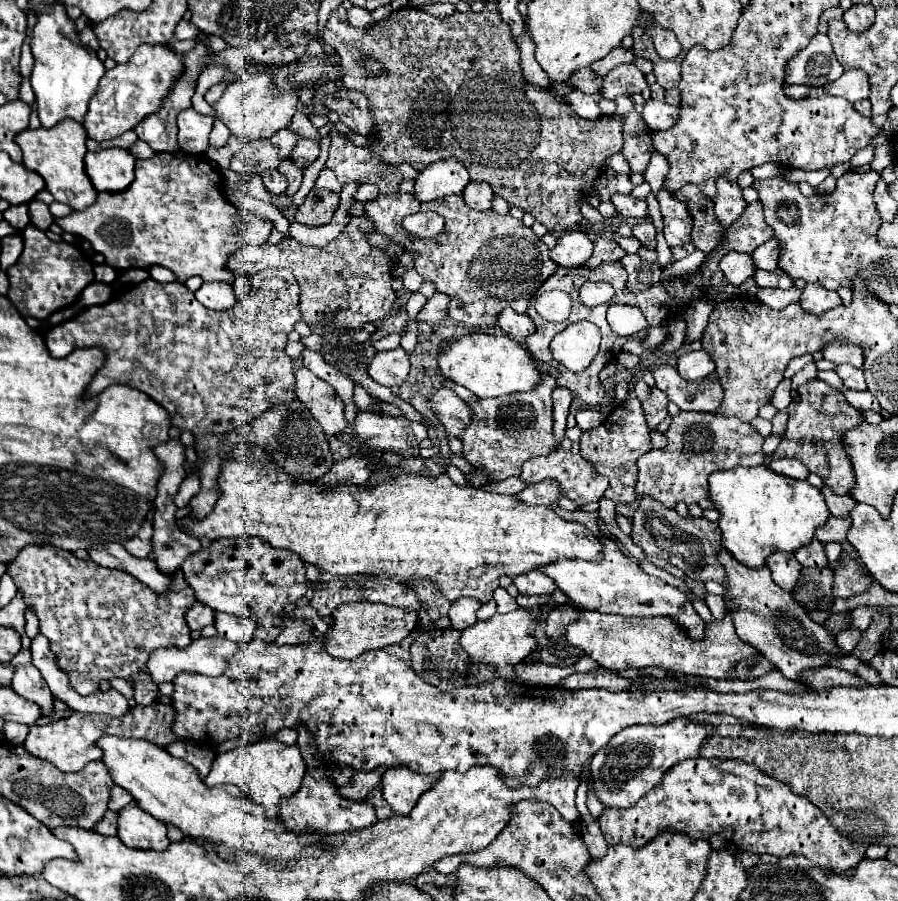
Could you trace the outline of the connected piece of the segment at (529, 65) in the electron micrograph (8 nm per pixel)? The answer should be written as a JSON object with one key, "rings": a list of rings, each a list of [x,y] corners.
{"rings":[[[525,24],[525,30],[521,34],[521,38],[517,40],[519,44],[519,50],[521,50],[521,68],[523,68],[523,76],[529,84],[535,84],[535,86],[551,86],[551,80],[545,76],[545,70],[541,70],[541,66],[537,64],[535,60],[535,44],[531,40],[531,34],[527,30],[527,24]]]}

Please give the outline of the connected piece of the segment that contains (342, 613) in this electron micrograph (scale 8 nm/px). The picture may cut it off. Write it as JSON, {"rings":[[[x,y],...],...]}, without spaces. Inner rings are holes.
{"rings":[[[351,602],[351,604],[339,606],[333,612],[333,618],[335,620],[329,632],[325,634],[325,644],[331,656],[343,658],[343,660],[351,660],[363,652],[397,644],[403,638],[407,638],[421,622],[421,616],[417,610],[407,610],[407,608],[387,606],[387,604],[373,604],[373,602]]]}

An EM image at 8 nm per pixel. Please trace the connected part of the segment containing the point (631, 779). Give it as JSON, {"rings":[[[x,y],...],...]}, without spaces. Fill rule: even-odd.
{"rings":[[[677,718],[677,722],[667,722],[665,726],[635,726],[635,738],[615,736],[605,750],[597,752],[591,762],[591,776],[597,798],[607,808],[631,808],[641,796],[645,796],[651,788],[655,788],[663,774],[671,770],[675,764],[687,758],[699,758],[699,750],[705,738],[713,734],[713,728],[705,722],[693,722],[691,718]],[[635,740],[633,750],[625,750],[627,742]]]}

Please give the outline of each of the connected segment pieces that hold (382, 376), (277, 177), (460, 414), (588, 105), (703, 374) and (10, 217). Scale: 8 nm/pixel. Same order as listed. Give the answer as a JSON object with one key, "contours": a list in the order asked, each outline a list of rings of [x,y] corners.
{"contours":[[[[403,348],[377,352],[369,362],[369,376],[381,386],[401,386],[409,374],[409,354]]],[[[267,170],[261,174],[263,186],[267,188],[269,194],[283,194],[287,188],[287,180],[277,172],[277,170]]],[[[439,388],[433,398],[429,398],[429,404],[435,416],[453,436],[459,436],[461,430],[465,430],[465,424],[469,424],[469,406],[465,406],[465,402],[453,390]]],[[[569,92],[565,96],[567,104],[573,108],[573,112],[579,116],[579,118],[585,118],[585,120],[597,120],[601,118],[601,110],[597,106],[597,102],[593,100],[593,96],[587,96],[587,94],[581,94],[581,92]]],[[[689,350],[677,360],[676,368],[683,378],[699,380],[699,378],[707,378],[715,370],[715,362],[705,350],[699,352]]],[[[19,204],[19,206],[11,206],[9,210],[3,212],[5,220],[15,228],[15,230],[23,230],[29,224],[29,206],[27,204]]]]}

